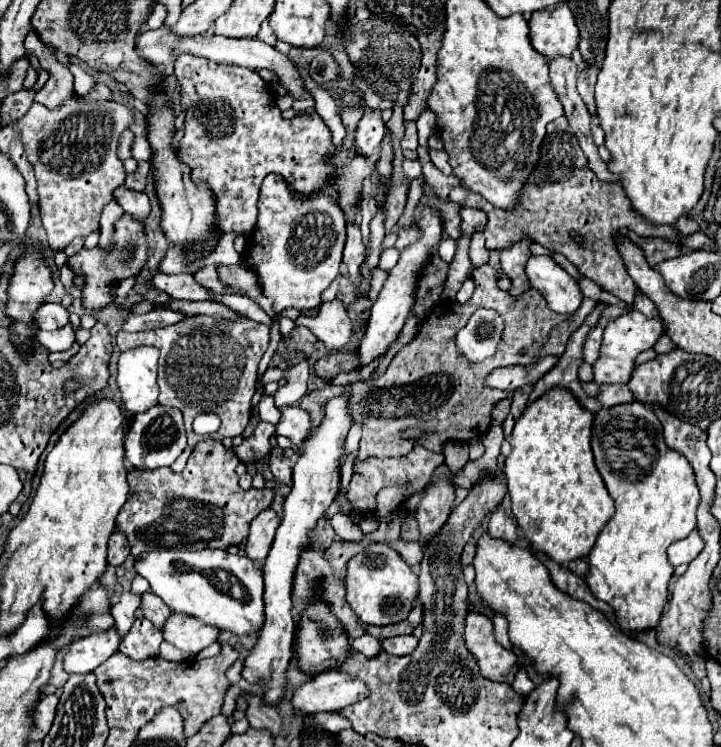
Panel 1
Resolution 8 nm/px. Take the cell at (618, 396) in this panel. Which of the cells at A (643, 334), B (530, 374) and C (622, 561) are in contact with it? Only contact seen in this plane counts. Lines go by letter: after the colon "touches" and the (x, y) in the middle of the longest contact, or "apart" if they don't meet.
A: touches (613, 383)
B: apart
C: touches (618, 403)

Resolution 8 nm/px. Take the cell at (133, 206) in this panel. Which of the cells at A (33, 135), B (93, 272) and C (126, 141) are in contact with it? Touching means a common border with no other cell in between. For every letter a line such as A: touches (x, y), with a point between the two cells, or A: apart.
A: touches (115, 190)
B: touches (134, 220)
C: apart

